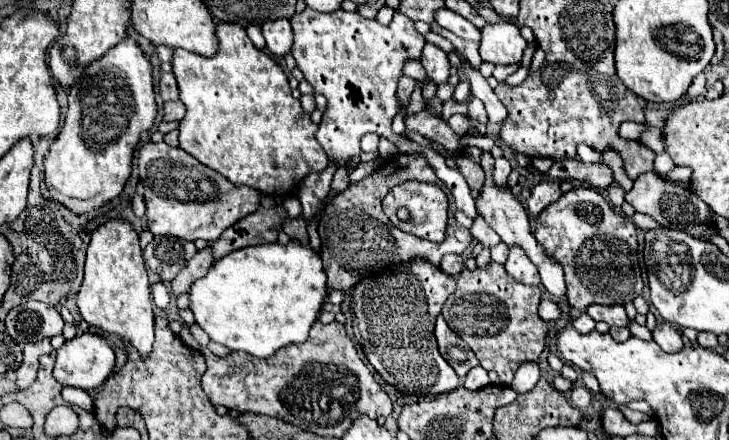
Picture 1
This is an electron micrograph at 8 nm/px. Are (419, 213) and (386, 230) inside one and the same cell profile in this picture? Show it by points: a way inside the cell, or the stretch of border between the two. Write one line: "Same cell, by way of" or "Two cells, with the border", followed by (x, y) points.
Two cells, with the border (396, 225), (398, 229), (404, 231)

